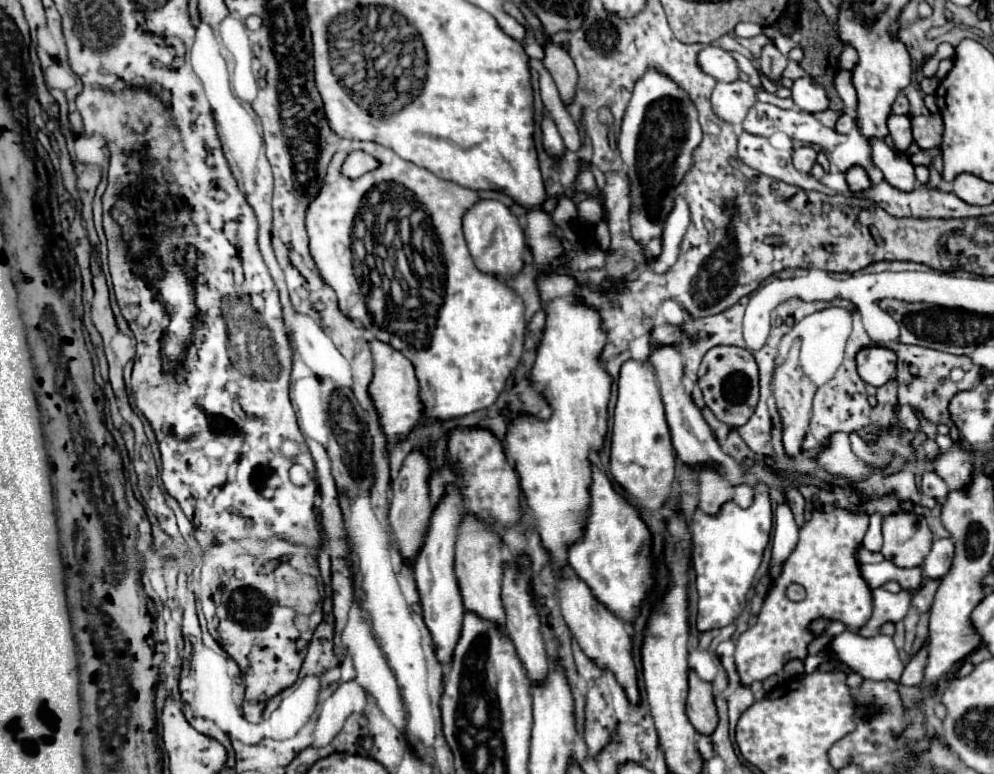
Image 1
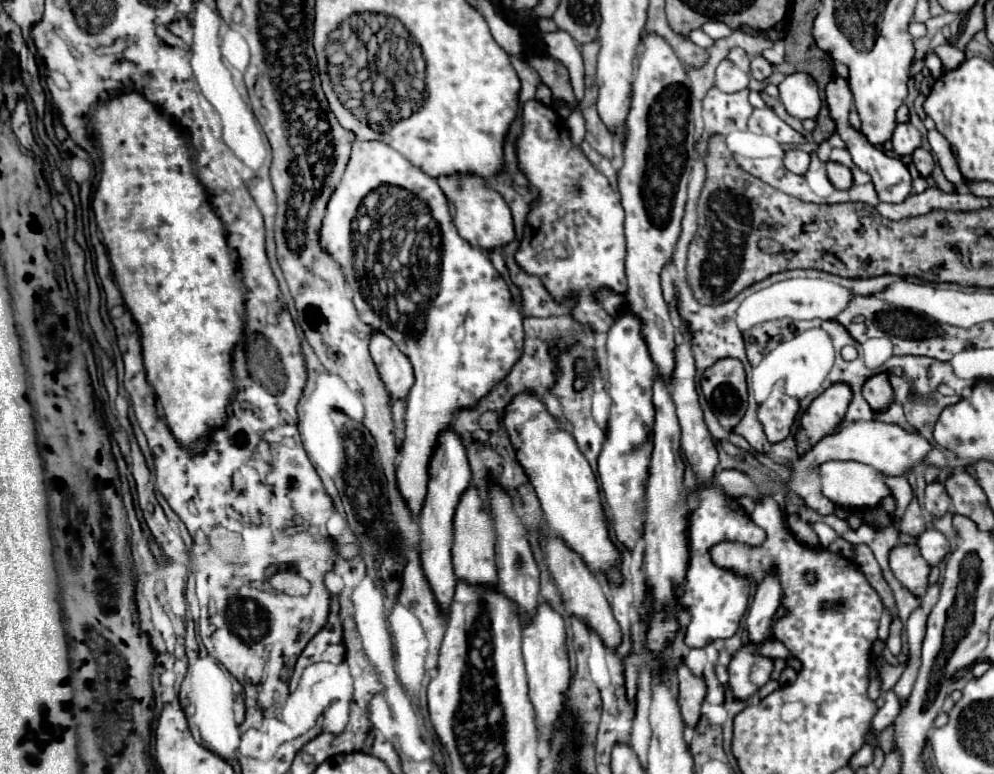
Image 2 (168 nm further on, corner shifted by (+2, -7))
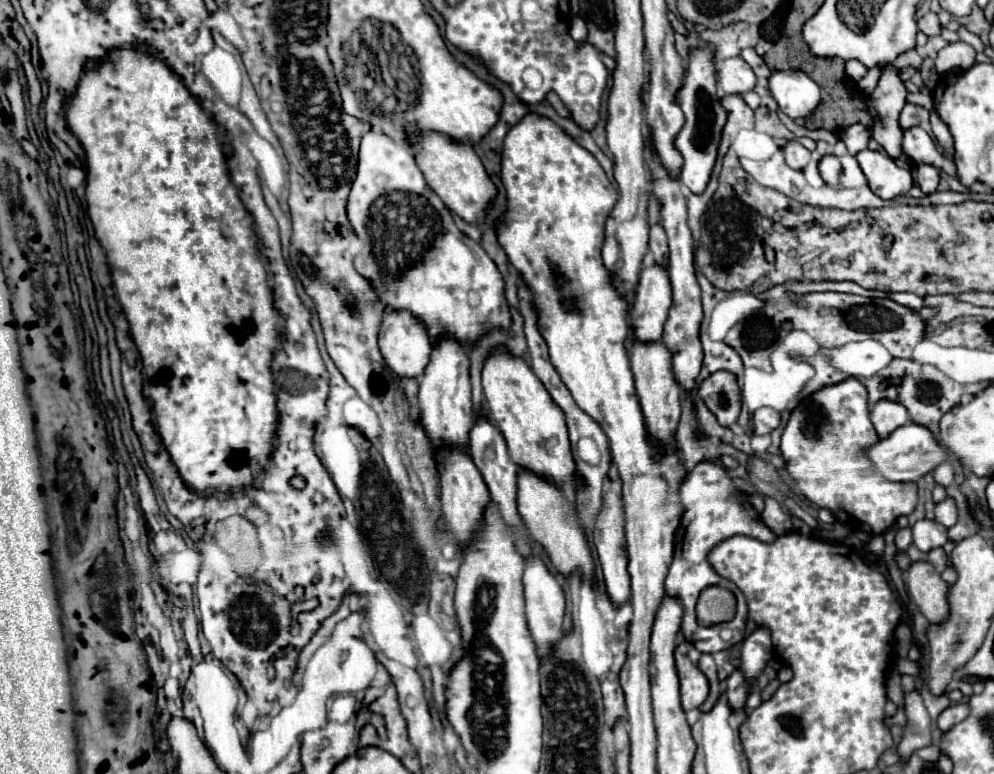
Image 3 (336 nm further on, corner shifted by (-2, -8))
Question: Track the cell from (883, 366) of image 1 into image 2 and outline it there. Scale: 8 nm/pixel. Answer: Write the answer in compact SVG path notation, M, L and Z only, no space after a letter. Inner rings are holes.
M887 373L871 375L863 383L863 397L875 411L885 409L893 401L893 387L889 383L889 375Z

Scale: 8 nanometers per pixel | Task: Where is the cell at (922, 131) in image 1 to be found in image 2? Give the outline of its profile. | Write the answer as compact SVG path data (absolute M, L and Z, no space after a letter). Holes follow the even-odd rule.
M917 147L913 151L913 163L915 163L917 171L921 173L921 177L929 177L931 171L933 171L933 167L935 167L933 155L927 149L923 149L923 147Z

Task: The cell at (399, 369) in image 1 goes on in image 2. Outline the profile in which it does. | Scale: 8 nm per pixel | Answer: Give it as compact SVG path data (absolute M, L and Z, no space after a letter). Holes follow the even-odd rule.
M373 333L369 351L391 399L405 401L407 389L411 389L413 383L413 367L409 365L409 359L383 333Z

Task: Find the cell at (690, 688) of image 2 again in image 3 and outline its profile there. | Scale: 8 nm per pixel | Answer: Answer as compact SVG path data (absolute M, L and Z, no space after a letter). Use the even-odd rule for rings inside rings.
M679 650L675 652L675 662L677 662L677 672L681 680L681 704L685 710L699 708L707 694L709 694L709 682L705 674Z

